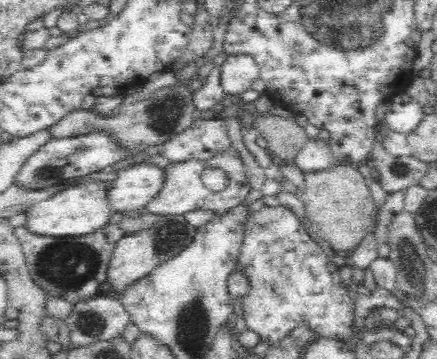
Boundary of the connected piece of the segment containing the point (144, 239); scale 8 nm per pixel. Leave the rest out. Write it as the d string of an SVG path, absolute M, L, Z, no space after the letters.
M164 214L154 226L144 228L131 235L123 235L113 250L108 268L108 284L111 292L119 294L124 288L147 276L160 262L176 256L186 244L192 242L196 226L192 226L184 215Z

